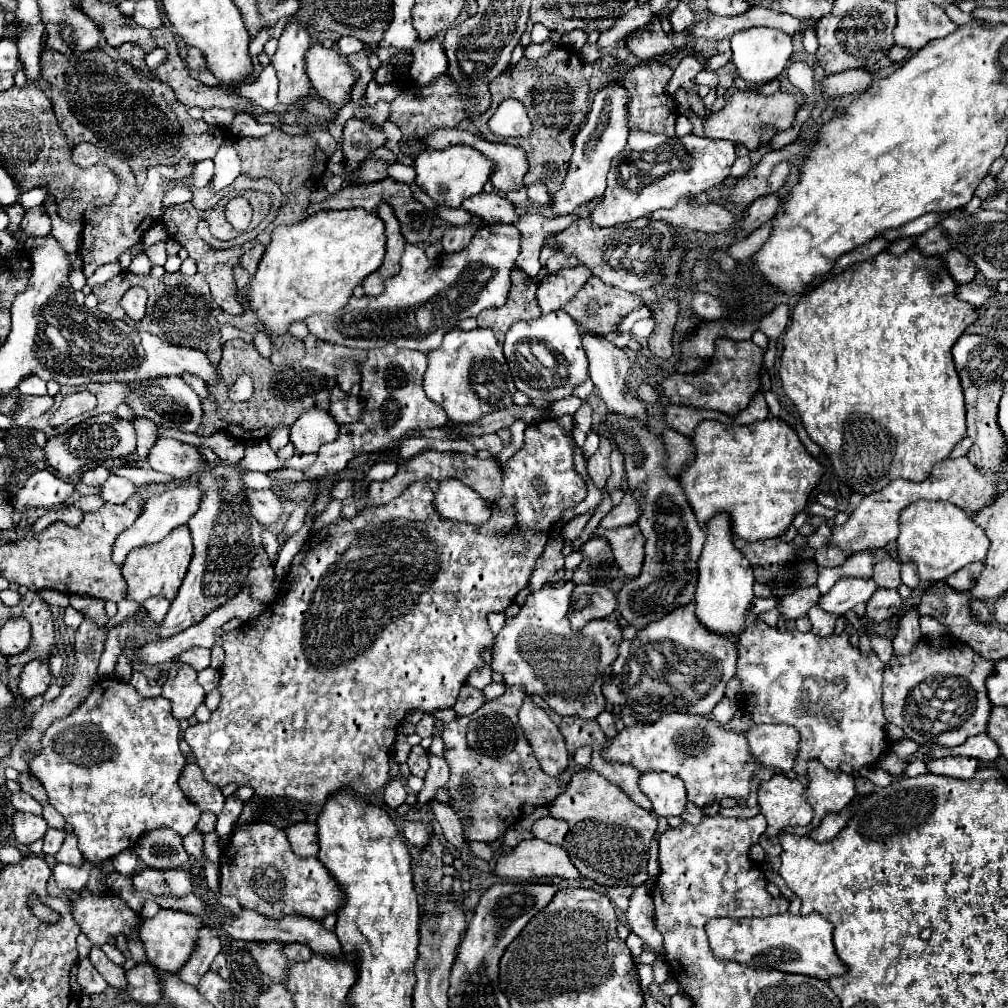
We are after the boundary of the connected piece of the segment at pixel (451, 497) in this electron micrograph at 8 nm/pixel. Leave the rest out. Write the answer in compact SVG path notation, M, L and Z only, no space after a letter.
M441 481L435 507L445 519L471 525L483 525L491 517L489 503L461 481Z

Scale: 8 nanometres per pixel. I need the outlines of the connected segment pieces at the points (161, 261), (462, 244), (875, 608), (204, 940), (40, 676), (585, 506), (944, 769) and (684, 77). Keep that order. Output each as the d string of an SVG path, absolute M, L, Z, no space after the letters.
M160 241L145 251L154 266L164 266L167 260L165 241Z
M475 219L473 225L465 225L465 227L447 227L445 233L443 233L443 239L441 239L443 253L445 253L445 255L451 255L451 253L463 251L463 249L469 245L469 241L471 241L471 237L473 237L477 225L481 225L481 223L483 223L481 219Z
M877 589L871 599L865 603L865 619L873 623L881 623L899 613L903 605L901 595L895 589Z
M203 927L199 931L199 945L191 955L191 961L187 961L187 965L179 971L179 977L185 983L197 985L199 979L209 971L209 965L217 957L219 949L221 949L221 943L219 943L217 931L213 927Z
M31 661L23 667L21 675L19 675L19 685L17 685L17 695L23 701L31 701L37 695L43 695L49 687L49 683L53 681L47 663L43 661Z
M587 474L587 497L574 507L575 515L581 515L588 512L591 508L597 506L602 500L601 491L594 485Z
M943 757L943 759L933 759L927 763L929 773L933 775L943 775L943 777L955 777L955 779L971 779L971 775L977 769L977 761L971 757Z
M695 55L683 57L681 63L677 65L677 69L675 69L671 81L667 83L665 91L667 91L669 95L673 95L679 87L693 87L693 79L695 79L695 75L703 69L703 65L705 65L705 61L699 63Z

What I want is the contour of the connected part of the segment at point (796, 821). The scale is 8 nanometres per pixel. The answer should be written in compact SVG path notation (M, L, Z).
M775 773L769 781L763 781L759 785L759 809L761 809L761 815L767 819L767 829L759 837L759 845L765 849L769 859L779 857L779 853L781 853L779 841L777 841L777 835L781 829L785 829L789 825L791 827L807 827L813 819L813 807L805 799L805 787L799 781L787 779L783 773Z

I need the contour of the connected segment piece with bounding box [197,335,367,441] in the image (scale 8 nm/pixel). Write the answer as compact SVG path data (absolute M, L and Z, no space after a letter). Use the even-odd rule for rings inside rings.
M315 335L305 337L305 349L307 349L307 353L301 359L301 363L295 363L293 367L289 367L289 365L273 365L269 359L263 359L259 355L259 351L253 347L253 343L245 343L243 339L227 341L223 347L223 359L217 365L217 369L223 373L223 383L221 383L221 387L215 387L211 391L215 401L211 401L211 399L203 401L205 429L199 427L197 435L209 437L217 431L227 431L229 435L233 435L241 441L253 441L253 439L257 439L257 433L267 435L275 427L281 427L281 425L291 427L299 419L299 415L311 407L329 411L329 397L331 397L331 389L337 381L339 359L341 361L353 359L357 363L357 367L363 367L365 359L367 359L367 351L327 343ZM243 373L251 375L255 391L253 391L251 399L235 403L227 397L225 387L233 385L237 381L237 377Z

